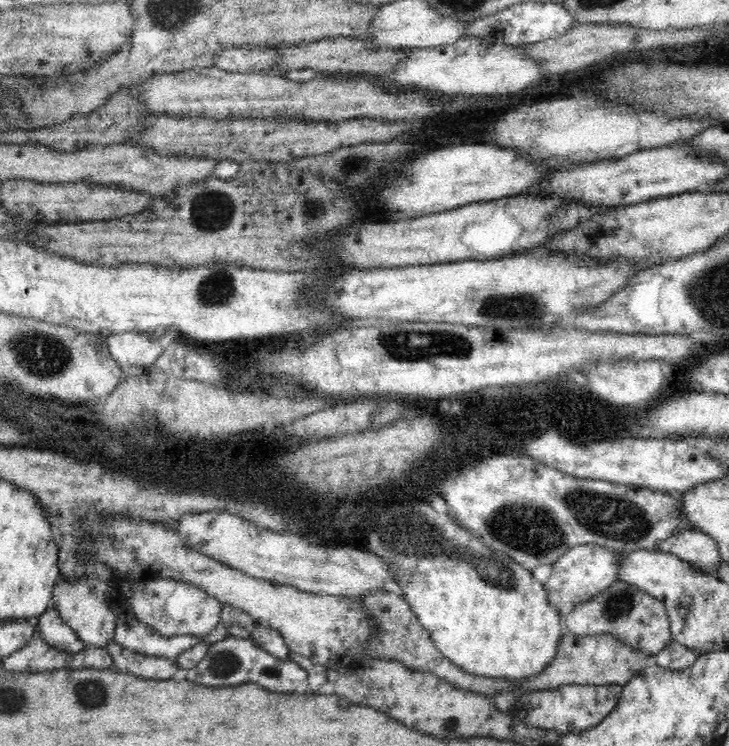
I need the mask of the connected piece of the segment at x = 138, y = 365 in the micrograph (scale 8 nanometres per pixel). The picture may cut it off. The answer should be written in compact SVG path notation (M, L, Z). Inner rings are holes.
M138 332L114 334L107 337L107 343L114 360L121 366L122 374L128 376L142 376L163 354L158 338L152 335L147 340Z

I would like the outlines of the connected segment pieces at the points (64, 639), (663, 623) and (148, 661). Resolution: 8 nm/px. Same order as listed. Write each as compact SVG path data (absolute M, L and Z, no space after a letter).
M51 603L40 616L36 625L38 635L48 643L48 645L67 653L77 653L84 650L86 646L80 641L74 629L70 628L59 615L58 609Z
M616 581L608 589L581 604L565 618L571 634L592 636L608 634L622 644L637 648L653 659L672 640L668 613L662 601L642 592L637 586Z
M114 639L106 647L112 655L113 664L110 668L118 668L122 672L130 672L130 674L138 674L138 676L154 678L154 680L156 678L166 680L166 678L172 678L180 670L176 658L151 657L148 654L130 651L120 646Z

